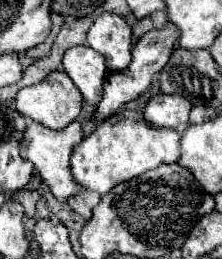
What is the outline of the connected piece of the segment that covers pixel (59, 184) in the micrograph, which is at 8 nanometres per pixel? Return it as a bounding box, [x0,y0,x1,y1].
[21,121,83,203]

